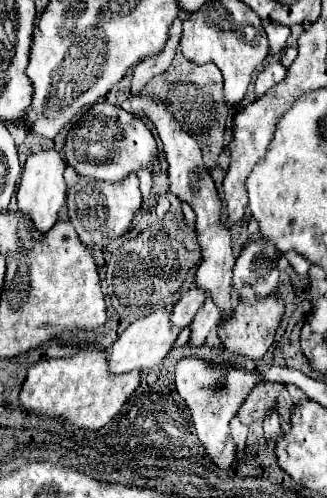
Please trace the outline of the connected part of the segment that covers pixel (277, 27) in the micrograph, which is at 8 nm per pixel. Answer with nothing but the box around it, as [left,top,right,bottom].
[265,24,291,54]

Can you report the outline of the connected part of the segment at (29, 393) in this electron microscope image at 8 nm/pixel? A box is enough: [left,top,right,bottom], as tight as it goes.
[19,350,139,430]

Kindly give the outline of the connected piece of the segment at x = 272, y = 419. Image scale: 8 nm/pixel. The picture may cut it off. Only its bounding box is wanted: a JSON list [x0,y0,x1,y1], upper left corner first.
[263,406,283,440]

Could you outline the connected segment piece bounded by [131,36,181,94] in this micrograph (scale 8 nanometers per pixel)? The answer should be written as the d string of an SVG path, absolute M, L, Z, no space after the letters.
M171 36L167 40L167 46L165 46L163 54L147 58L147 60L143 60L143 62L139 62L135 66L135 70L133 70L133 82L131 82L131 92L133 94L137 94L147 84L149 78L153 78L153 76L157 76L157 74L161 74L161 72L165 72L169 68L169 64L173 62L175 52L179 48L179 40L181 40L181 36Z

